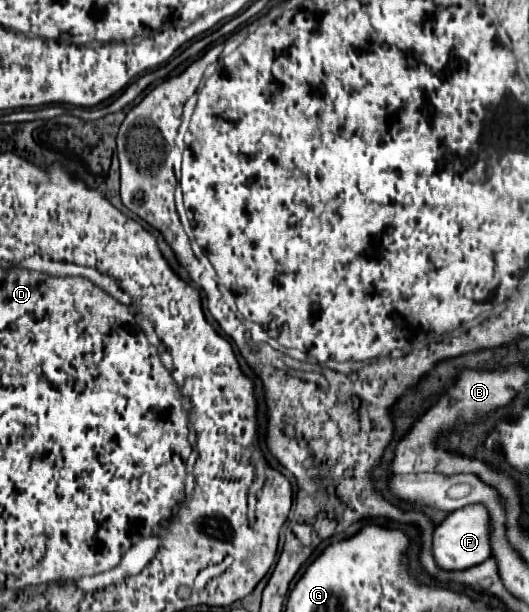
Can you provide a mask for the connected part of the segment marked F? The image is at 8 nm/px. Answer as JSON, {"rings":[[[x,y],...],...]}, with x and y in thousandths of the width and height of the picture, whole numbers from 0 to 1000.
{"rings":[[[892,824],[847,840],[820,866],[820,912],[824,922],[843,931],[877,931],[926,912],[926,840],[919,827]]]}

